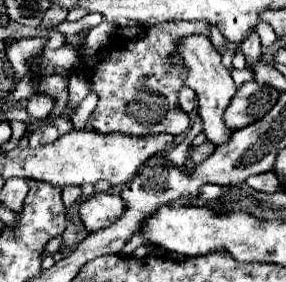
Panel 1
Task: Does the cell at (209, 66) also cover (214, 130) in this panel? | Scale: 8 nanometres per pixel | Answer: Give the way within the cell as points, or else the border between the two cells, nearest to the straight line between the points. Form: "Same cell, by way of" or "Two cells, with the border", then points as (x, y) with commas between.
Same cell, by way of (211, 115)

